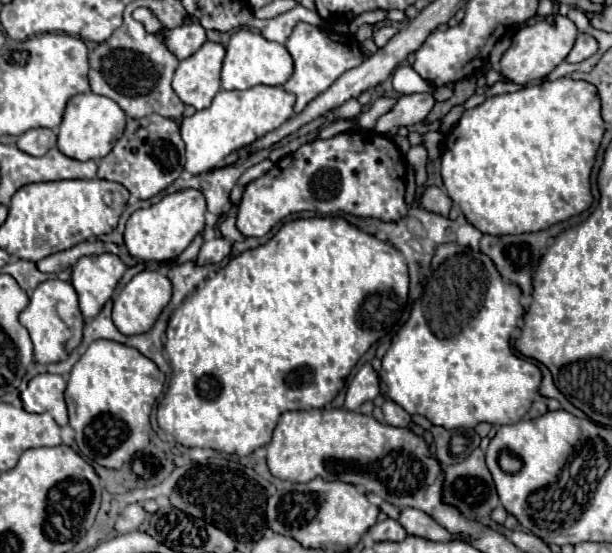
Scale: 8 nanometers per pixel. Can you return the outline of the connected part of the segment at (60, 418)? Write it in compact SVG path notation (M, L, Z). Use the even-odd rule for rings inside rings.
M39 374L21 393L23 407L30 413L49 412L59 426L67 424L65 380L59 374Z

